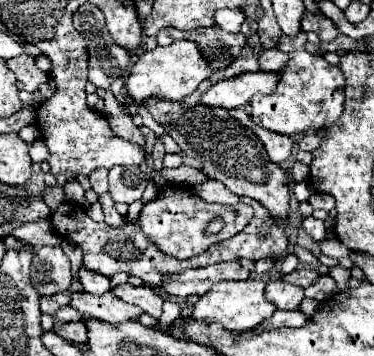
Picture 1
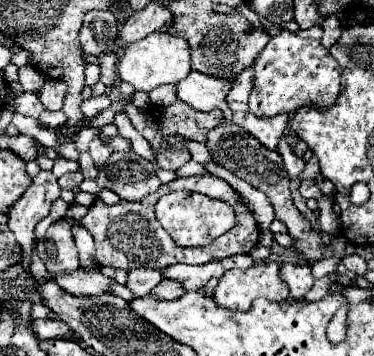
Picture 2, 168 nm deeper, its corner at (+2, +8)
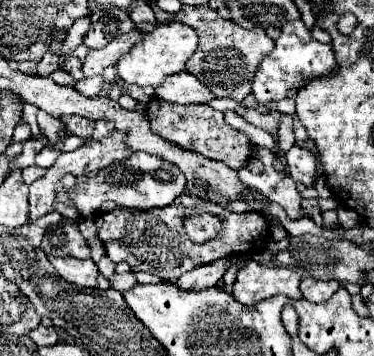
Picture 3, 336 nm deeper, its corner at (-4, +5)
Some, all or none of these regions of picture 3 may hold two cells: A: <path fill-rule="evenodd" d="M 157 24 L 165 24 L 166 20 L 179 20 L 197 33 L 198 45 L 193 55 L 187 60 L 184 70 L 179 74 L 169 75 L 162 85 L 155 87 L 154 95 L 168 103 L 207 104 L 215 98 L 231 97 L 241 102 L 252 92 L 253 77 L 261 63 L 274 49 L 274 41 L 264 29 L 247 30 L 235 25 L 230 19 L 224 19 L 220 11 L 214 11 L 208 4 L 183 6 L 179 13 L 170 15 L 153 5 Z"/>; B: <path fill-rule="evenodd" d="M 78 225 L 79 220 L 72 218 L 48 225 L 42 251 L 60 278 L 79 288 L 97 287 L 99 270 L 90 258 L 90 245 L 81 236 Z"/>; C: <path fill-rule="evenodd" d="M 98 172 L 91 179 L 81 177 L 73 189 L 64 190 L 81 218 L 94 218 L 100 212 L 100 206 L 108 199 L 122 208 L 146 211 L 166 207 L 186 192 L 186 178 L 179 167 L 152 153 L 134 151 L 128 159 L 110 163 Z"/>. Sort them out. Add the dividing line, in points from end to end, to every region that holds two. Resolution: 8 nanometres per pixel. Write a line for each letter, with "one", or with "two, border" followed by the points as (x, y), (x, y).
A: two, border (184, 70), (198, 78), (214, 96)
B: two, border (47, 255), (68, 255), (79, 259), (89, 258)
C: one

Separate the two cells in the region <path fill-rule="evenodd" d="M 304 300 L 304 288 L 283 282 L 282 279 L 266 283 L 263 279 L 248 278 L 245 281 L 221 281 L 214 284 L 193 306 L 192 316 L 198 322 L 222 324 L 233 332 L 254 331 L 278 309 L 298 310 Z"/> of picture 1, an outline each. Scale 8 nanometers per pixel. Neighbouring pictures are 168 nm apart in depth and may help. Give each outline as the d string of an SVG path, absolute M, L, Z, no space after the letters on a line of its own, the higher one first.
M248 278L245 281L221 281L214 284L193 306L192 316L198 322L222 324L233 332L254 331L277 311L275 304L265 297L266 282L263 279Z
M282 279L266 283L265 297L275 304L277 309L298 310L304 300L304 288L283 282Z

